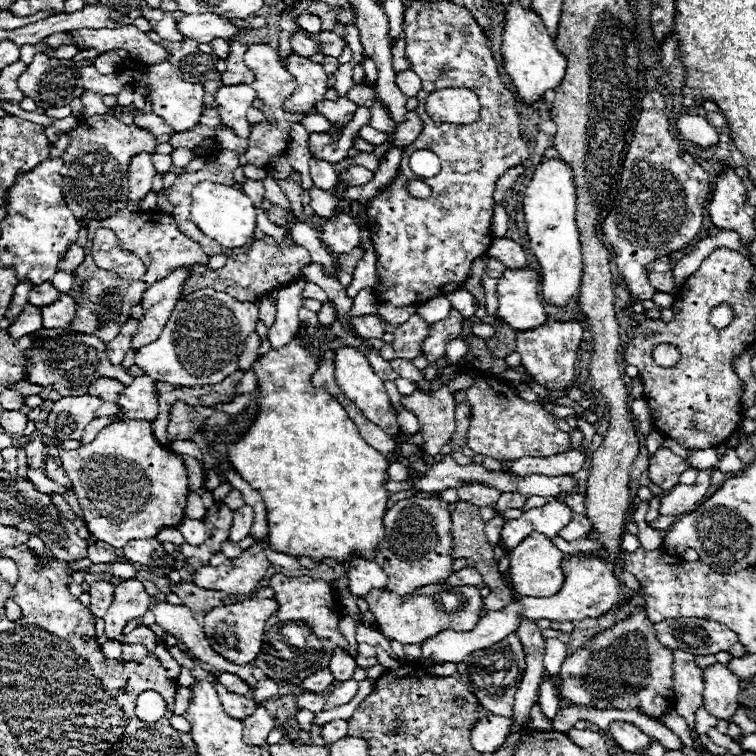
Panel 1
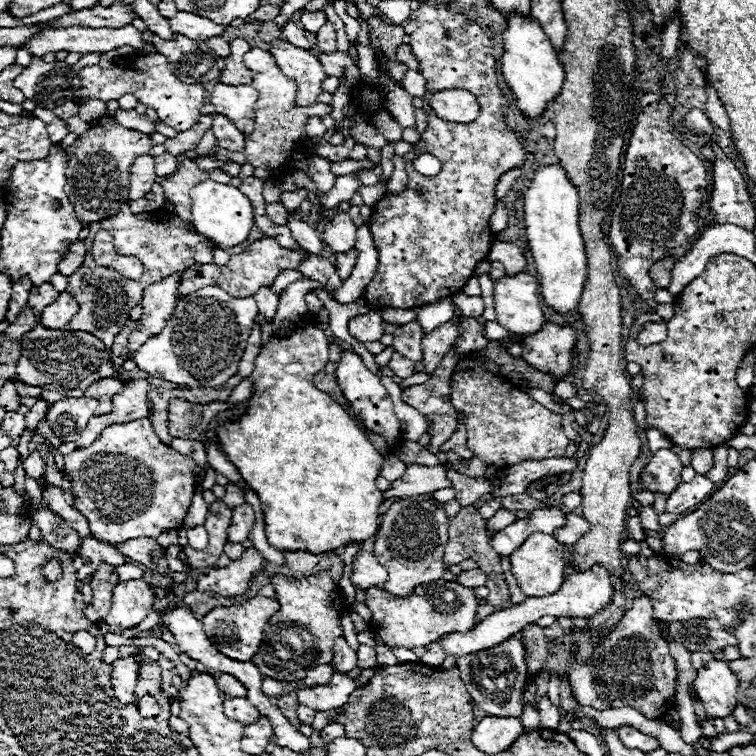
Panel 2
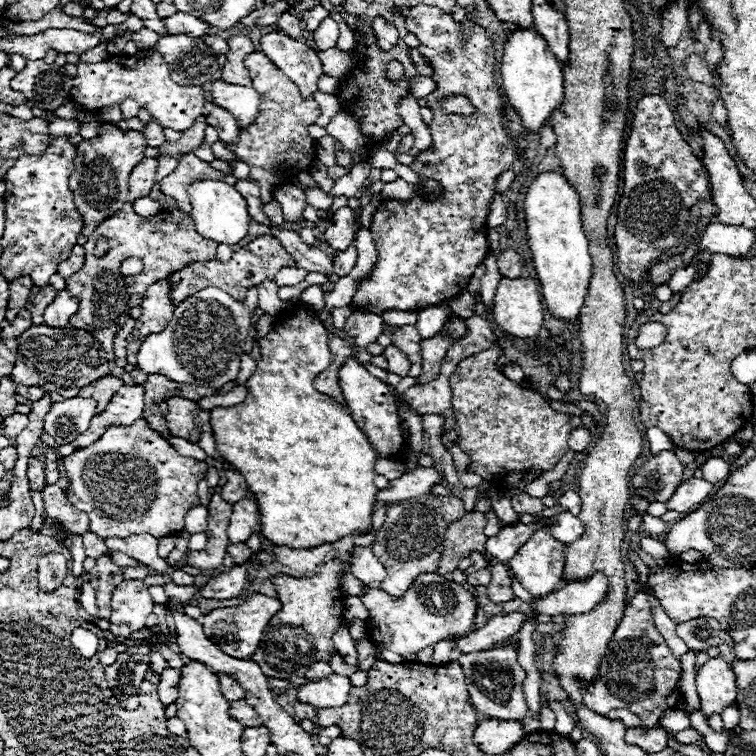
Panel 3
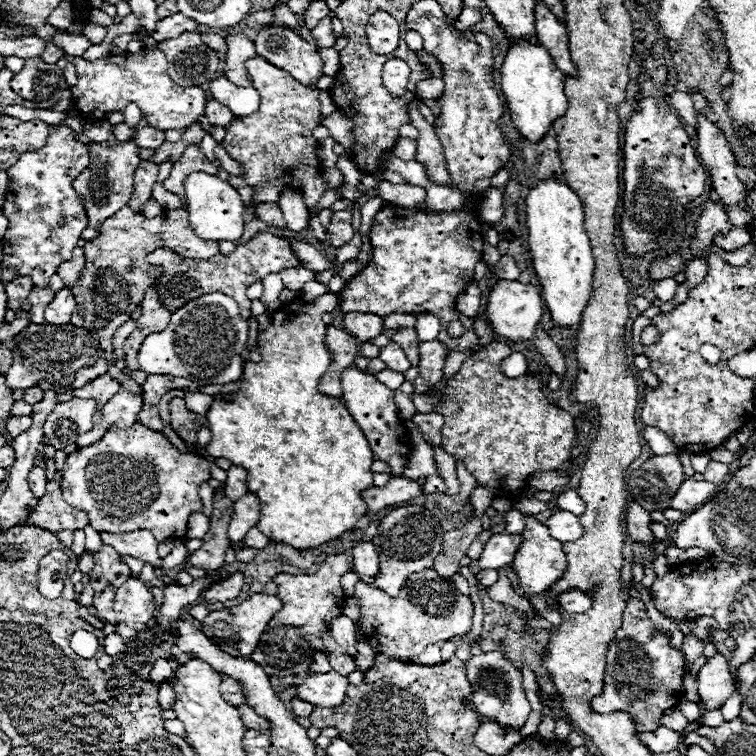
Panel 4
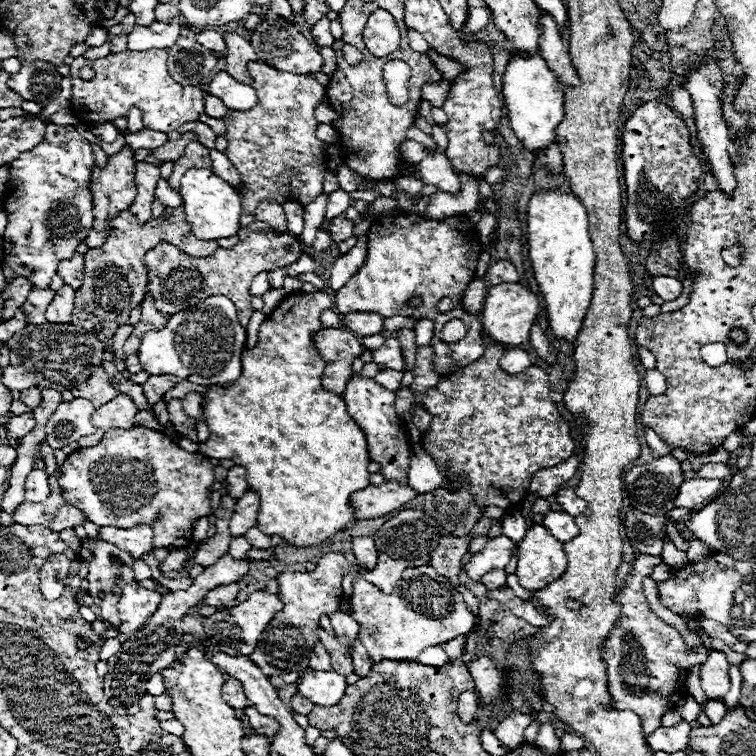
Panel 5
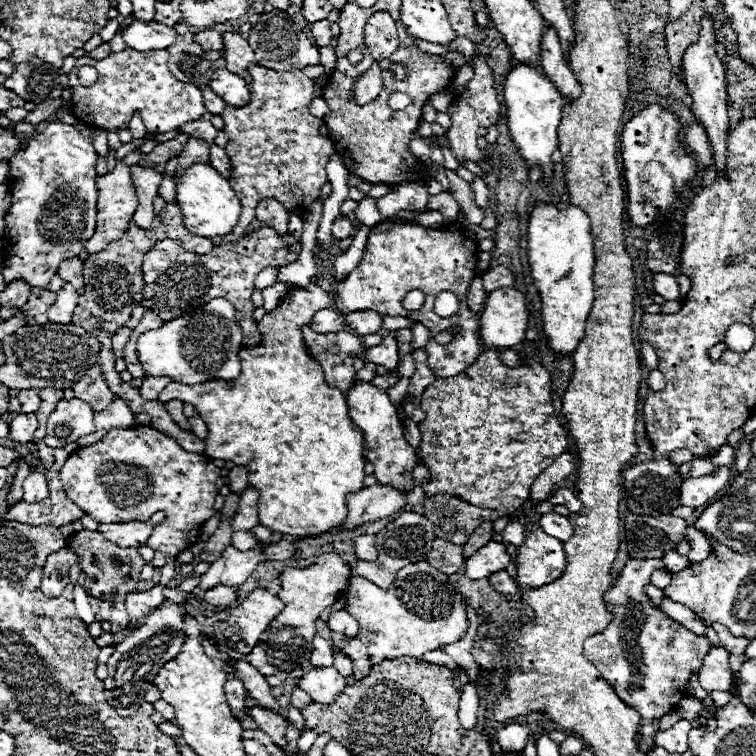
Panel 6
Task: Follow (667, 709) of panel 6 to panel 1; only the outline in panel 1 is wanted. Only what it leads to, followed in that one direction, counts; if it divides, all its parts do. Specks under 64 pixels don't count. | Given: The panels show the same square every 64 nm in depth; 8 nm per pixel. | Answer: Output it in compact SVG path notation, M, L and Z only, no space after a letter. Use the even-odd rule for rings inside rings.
M636 608L626 620L596 634L584 648L562 662L560 694L574 704L592 708L638 708L650 718L660 718L674 708L674 658L664 648L644 608Z

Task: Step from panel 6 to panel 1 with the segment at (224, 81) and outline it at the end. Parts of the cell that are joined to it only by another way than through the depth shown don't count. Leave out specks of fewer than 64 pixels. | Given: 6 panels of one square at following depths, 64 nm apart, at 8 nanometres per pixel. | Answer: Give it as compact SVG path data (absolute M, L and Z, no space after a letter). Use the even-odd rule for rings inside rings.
M238 84L238 86L220 86L214 92L214 100L218 106L218 114L222 122L242 138L250 136L252 124L248 122L246 114L252 102L256 100L256 90L250 84Z

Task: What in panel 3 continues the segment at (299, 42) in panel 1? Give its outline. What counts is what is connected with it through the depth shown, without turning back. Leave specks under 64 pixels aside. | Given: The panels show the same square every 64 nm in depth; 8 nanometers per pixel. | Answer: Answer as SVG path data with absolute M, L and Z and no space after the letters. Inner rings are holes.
M284 10L276 22L276 26L280 30L284 30L286 34L290 34L294 40L302 40L304 42L304 36L302 36L302 22L300 18L296 18L294 14L290 14L288 10Z

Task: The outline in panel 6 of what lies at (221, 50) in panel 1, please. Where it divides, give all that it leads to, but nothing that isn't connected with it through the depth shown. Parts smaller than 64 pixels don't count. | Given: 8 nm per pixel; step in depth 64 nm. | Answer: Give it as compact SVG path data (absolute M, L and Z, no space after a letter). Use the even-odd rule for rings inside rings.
M202 30L198 34L194 34L194 40L204 48L204 50L222 50L224 42L222 42L222 34L218 30Z

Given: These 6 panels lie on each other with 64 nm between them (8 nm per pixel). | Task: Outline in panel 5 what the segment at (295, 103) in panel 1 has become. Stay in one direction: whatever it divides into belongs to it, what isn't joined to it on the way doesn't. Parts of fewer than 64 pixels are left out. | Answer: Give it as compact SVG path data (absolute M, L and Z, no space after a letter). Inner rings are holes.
M262 16L262 22L250 34L250 44L254 44L254 52L258 54L258 60L266 60L266 64L274 68L282 68L284 72L310 74L322 68L322 56L318 54L318 46L306 36L302 36L298 26L286 18Z

